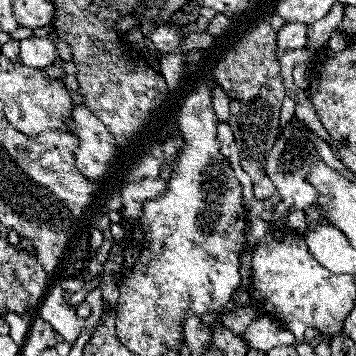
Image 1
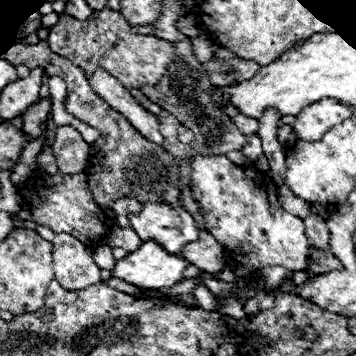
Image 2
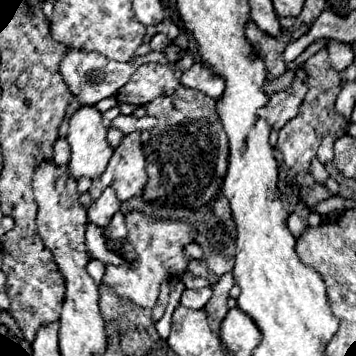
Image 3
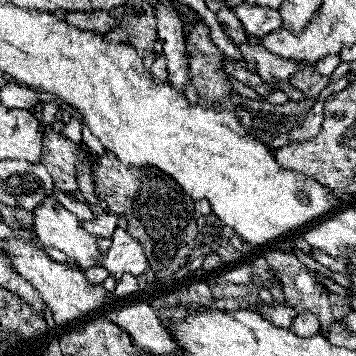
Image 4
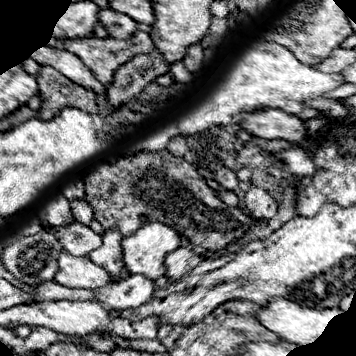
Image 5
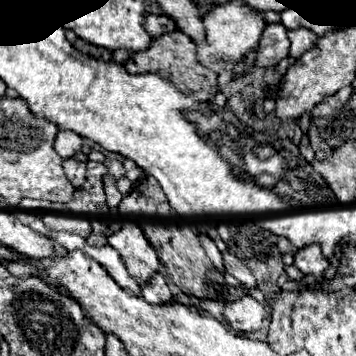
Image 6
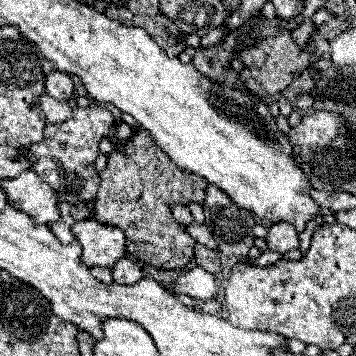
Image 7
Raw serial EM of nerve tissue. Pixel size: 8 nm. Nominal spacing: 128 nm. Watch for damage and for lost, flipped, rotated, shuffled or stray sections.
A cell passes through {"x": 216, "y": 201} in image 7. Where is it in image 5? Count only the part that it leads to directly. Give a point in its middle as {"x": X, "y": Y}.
{"x": 179, "y": 147}

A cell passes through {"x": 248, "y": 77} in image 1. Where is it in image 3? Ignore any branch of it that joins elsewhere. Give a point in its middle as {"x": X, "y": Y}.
{"x": 298, "y": 141}

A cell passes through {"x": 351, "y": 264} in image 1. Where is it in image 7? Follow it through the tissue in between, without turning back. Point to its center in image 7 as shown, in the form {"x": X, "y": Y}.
{"x": 282, "y": 237}

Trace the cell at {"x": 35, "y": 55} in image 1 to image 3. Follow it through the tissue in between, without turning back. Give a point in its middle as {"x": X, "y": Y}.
{"x": 146, "y": 6}

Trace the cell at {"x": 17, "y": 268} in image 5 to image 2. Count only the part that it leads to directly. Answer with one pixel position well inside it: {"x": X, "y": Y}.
{"x": 74, "y": 264}

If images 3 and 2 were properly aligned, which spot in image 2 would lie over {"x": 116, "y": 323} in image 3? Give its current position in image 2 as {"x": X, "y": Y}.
{"x": 316, "y": 258}

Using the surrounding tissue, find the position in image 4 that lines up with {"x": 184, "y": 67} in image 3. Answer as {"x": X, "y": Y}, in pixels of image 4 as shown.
{"x": 80, "y": 123}

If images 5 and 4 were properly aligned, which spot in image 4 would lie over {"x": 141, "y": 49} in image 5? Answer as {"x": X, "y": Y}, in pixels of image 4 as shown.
{"x": 228, "y": 46}

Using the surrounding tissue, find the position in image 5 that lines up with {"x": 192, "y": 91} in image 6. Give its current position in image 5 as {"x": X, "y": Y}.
{"x": 91, "y": 111}

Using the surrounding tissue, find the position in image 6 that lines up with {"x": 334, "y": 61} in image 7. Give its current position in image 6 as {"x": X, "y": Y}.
{"x": 355, "y": 96}

